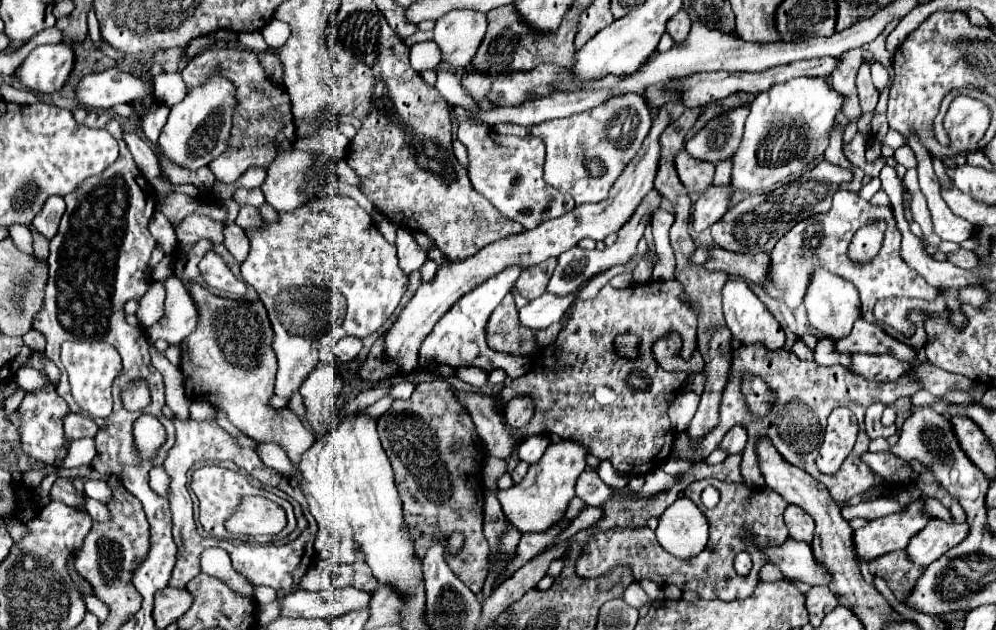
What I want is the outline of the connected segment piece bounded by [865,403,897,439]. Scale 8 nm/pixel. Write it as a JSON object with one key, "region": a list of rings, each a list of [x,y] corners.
{"region":[[[877,403],[877,405],[871,405],[867,415],[865,415],[865,431],[871,439],[877,439],[877,437],[889,437],[889,435],[895,435],[897,433],[897,427],[895,425],[889,425],[885,427],[881,423],[881,413],[885,411],[887,405],[883,403]]]}

